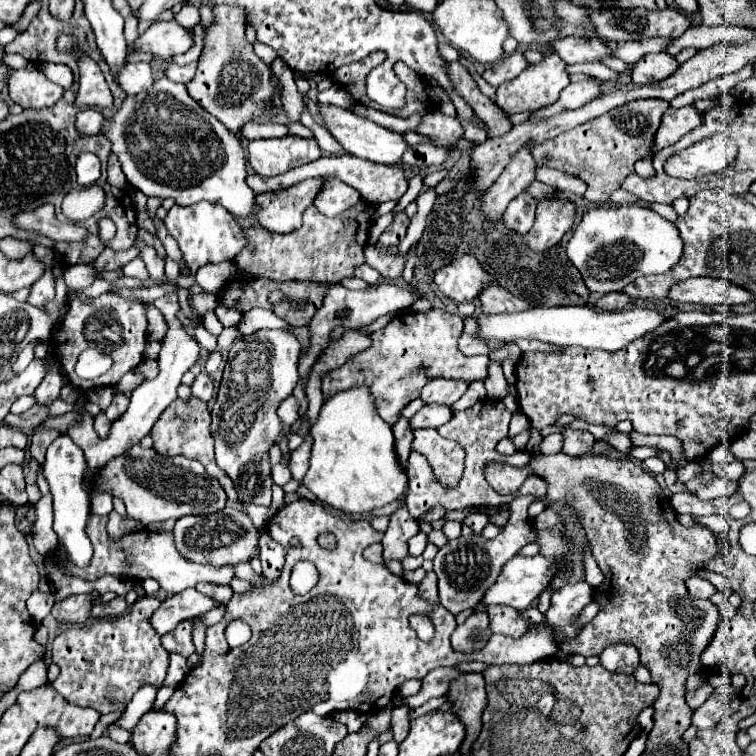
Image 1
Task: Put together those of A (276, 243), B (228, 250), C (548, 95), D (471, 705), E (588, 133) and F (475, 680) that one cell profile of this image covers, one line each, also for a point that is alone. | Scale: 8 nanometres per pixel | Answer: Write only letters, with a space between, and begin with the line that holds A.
A
B
C
D F
E

